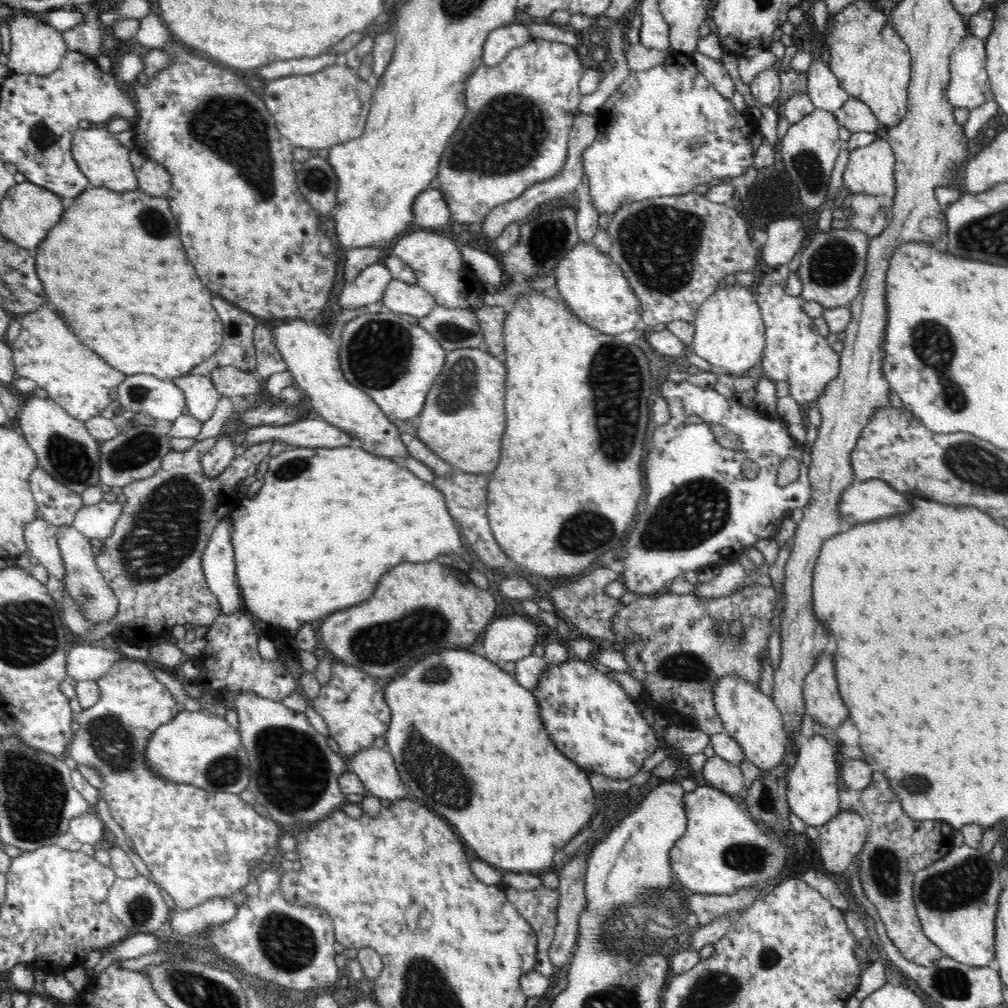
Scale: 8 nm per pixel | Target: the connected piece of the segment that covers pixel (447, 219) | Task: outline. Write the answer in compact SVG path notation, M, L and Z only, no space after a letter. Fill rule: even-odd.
M426 188L424 192L420 192L412 204L412 209L417 228L426 227L441 231L454 223L452 211L440 189Z

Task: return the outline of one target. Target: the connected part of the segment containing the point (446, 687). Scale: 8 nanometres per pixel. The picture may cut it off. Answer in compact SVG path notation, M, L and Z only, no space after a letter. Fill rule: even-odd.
M444 648L438 652L426 654L416 664L411 665L406 674L386 682L384 699L391 710L390 724L385 734L386 748L396 763L401 780L407 786L407 794L410 794L412 800L418 801L445 820L461 841L470 846L482 861L486 861L502 871L526 872L532 875L538 874L546 868L556 868L564 847L586 824L594 820L595 789L590 785L587 773L554 748L552 740L544 732L539 706L533 692L520 686L518 681L506 673L503 667L490 662L480 651L473 648Z

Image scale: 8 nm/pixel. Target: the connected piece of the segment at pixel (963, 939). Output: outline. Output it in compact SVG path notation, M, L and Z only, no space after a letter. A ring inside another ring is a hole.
M955 832L955 842L949 854L928 864L929 868L921 869L914 878L913 897L915 909L917 910L925 935L936 944L943 955L950 957L966 966L993 966L995 959L995 936L996 934L996 912L998 912L998 900L1006 874L1003 865L995 862L989 855L984 854L981 849L970 848L964 842L962 832Z

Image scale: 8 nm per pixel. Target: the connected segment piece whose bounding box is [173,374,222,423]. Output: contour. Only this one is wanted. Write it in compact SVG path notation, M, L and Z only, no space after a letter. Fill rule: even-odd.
M190 374L173 381L182 389L186 405L192 417L200 422L208 422L216 410L222 396L216 390L210 377Z

